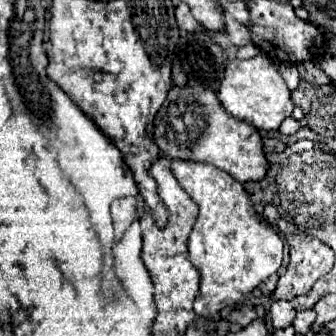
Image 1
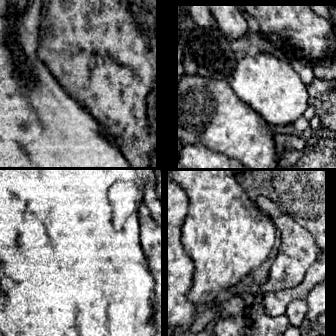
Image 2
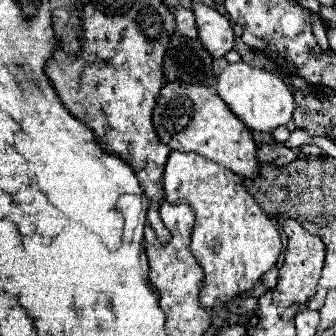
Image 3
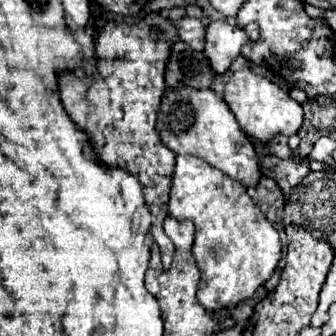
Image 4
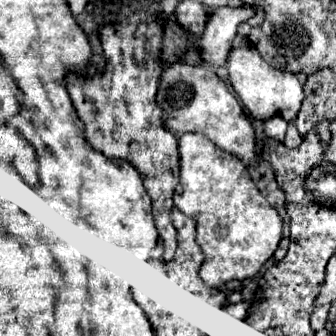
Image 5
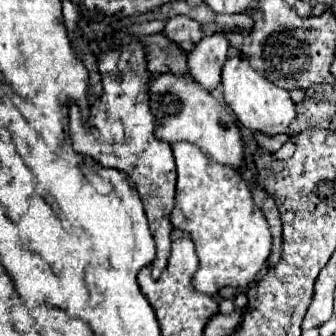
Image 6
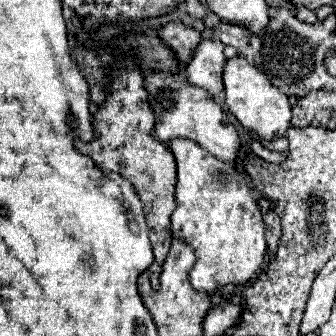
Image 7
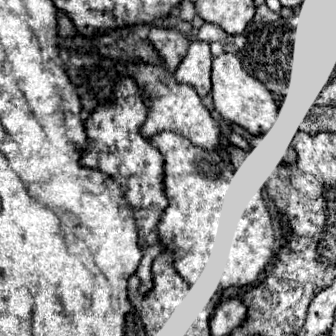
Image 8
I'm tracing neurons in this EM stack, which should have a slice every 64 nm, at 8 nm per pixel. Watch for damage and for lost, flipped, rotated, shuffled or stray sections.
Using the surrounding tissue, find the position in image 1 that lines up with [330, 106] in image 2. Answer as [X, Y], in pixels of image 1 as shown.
[315, 113]

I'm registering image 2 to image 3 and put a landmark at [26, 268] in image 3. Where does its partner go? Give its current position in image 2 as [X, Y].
[22, 255]

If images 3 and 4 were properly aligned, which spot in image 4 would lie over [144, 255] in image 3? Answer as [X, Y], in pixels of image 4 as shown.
[145, 261]

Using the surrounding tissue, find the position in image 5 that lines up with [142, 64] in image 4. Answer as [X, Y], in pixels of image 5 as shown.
[143, 44]

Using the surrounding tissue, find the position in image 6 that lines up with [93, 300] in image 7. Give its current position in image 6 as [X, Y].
[93, 300]

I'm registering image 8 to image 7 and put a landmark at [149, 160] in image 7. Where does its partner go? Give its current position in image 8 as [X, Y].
[139, 156]

